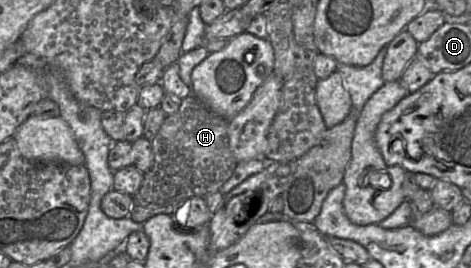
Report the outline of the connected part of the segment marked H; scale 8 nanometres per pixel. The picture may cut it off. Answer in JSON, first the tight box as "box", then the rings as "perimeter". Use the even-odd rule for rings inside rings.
{"box":[129,93,237,224],"perimeter":[[[193,93],[180,101],[176,113],[166,116],[155,137],[151,140],[153,164],[143,174],[139,190],[132,196],[133,205],[129,217],[140,224],[157,214],[173,214],[186,200],[219,191],[232,176],[237,161],[230,149],[228,139],[229,120],[212,112]]]}

